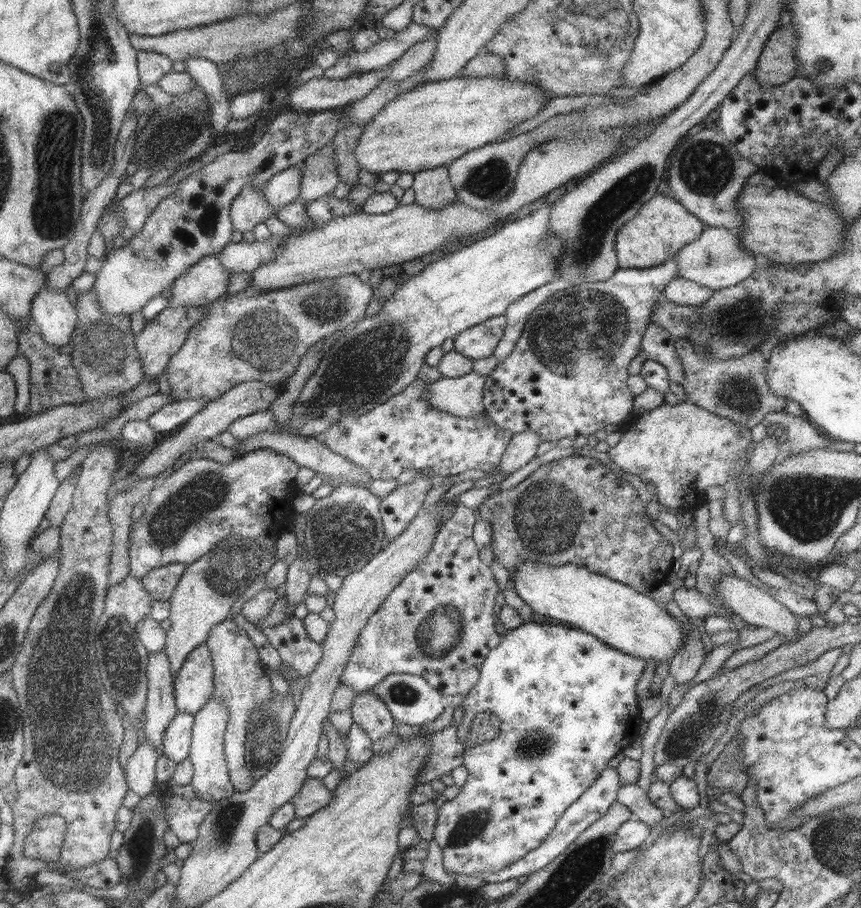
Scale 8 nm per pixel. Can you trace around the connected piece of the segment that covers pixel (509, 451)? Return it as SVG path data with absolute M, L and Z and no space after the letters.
M525 430L525 432L512 433L505 451L499 459L499 474L511 474L535 456L537 445L541 442L539 434Z

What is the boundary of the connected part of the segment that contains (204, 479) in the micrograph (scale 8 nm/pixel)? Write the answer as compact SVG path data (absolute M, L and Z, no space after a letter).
M271 448L239 455L225 465L205 457L187 458L159 478L144 500L143 513L131 521L131 533L128 534L128 574L133 578L143 578L147 571L169 563L191 564L231 534L256 543L261 552L257 575L266 573L276 558L273 552L276 550L278 534L291 524L296 513L291 507L291 501L297 495L298 487L294 484L296 474L297 464Z

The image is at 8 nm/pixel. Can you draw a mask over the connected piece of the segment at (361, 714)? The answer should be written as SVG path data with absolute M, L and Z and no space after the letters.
M359 693L354 696L350 706L350 713L353 723L369 735L373 742L381 735L394 731L395 722L385 703L373 695L373 693Z

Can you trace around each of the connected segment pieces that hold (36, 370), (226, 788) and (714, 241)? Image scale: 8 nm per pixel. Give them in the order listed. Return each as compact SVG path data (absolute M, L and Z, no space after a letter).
M28 328L19 333L17 353L22 354L29 363L30 402L25 412L30 416L58 405L83 405L87 402L81 391L77 369L71 365L71 357L68 354L53 351L49 345L45 345L36 329Z
M211 696L195 714L191 726L190 752L188 760L192 765L192 780L190 786L197 795L209 798L209 802L224 800L231 797L236 791L230 784L226 762L224 760L223 740L227 724L227 710L223 702L217 702Z
M723 227L702 230L699 237L681 246L675 253L674 264L676 277L713 291L738 284L756 270L754 256L741 248L738 232Z

